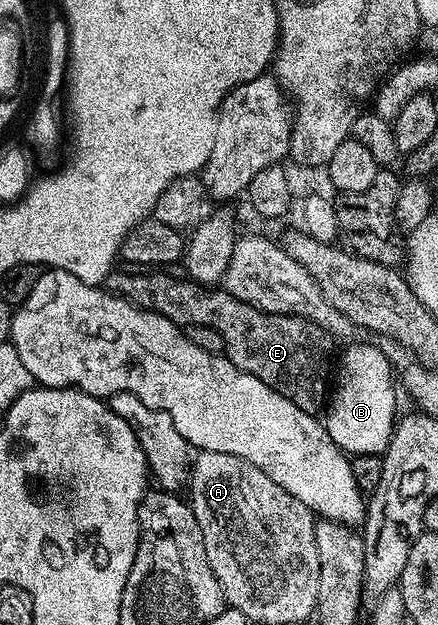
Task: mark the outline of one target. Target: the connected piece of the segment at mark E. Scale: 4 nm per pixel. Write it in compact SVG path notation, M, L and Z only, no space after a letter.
M166 271L126 272L130 273L111 272L105 278L105 288L126 298L140 309L150 309L153 313L172 319L172 323L179 327L207 325L220 331L226 344L224 356L236 368L248 375L256 375L260 383L272 387L277 393L284 395L284 399L296 403L300 411L315 415L323 412L328 401L326 384L329 386L332 381L327 330L300 317L285 317L279 313L260 311L236 299L222 287L209 291L189 279L177 281L176 278L169 277L166 274L169 272Z

